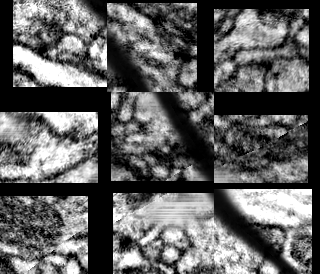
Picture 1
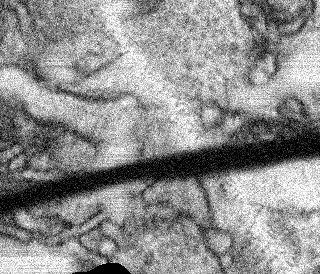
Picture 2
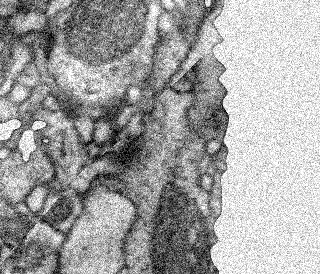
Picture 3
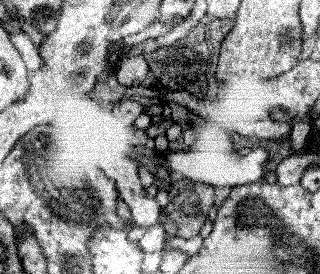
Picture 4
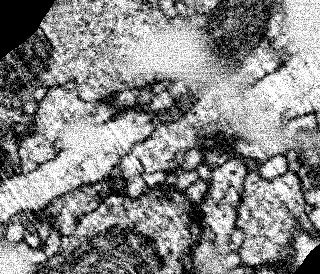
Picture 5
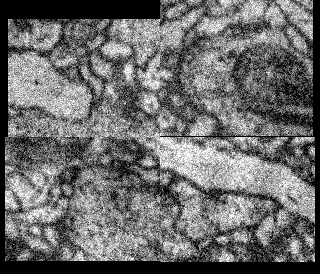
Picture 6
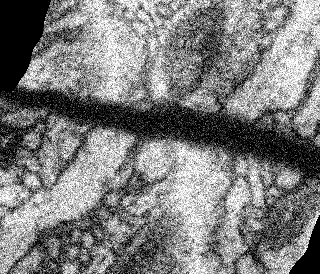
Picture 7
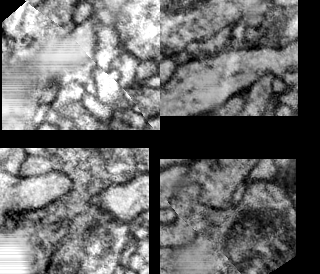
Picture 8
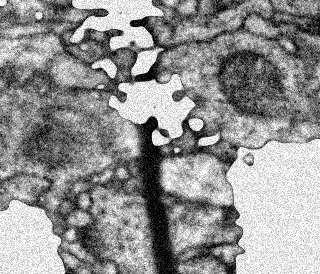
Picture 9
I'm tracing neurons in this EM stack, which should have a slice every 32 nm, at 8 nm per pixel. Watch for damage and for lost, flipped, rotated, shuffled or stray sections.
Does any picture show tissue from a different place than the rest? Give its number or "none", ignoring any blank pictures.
4

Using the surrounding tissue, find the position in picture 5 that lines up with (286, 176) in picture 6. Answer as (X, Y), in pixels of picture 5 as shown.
(35, 201)

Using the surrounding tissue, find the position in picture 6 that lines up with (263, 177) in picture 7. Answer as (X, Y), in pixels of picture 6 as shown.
(182, 12)

